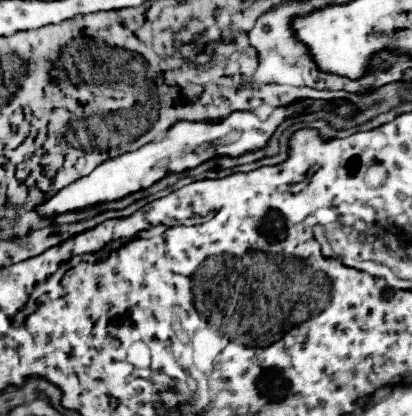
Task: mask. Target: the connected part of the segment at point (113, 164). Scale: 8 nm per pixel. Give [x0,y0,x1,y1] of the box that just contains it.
[37,100,331,216]

